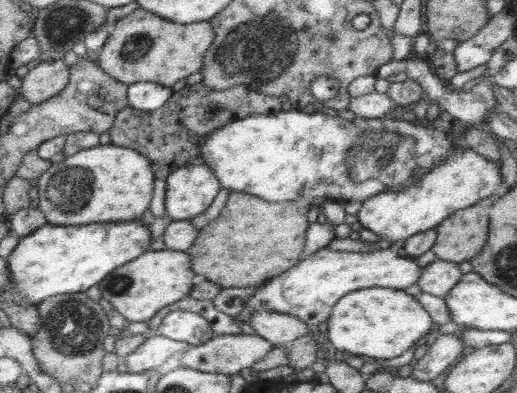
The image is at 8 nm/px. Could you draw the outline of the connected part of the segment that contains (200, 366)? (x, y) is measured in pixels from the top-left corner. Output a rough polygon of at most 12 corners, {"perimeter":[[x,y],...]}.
{"perimeter":[[258,334],[190,346],[186,368],[238,375],[278,347]]}

